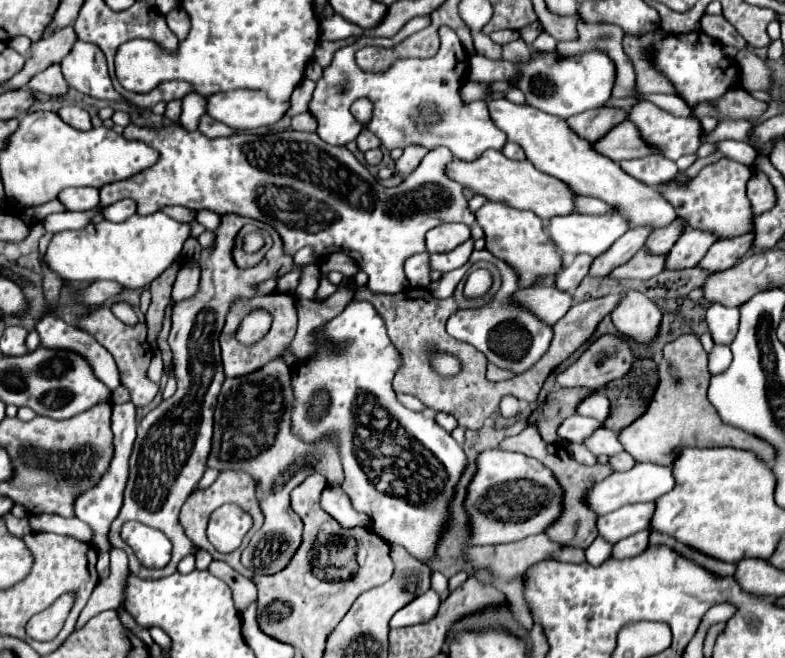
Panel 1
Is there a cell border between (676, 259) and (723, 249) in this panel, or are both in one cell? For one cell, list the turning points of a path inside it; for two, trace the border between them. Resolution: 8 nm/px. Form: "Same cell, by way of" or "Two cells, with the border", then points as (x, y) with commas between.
Two cells, with the border (696, 267), (702, 260), (702, 257), (705, 257), (709, 248), (718, 239)

